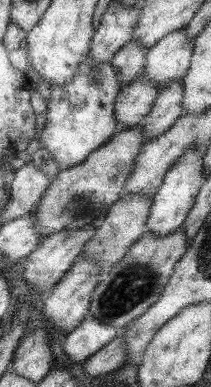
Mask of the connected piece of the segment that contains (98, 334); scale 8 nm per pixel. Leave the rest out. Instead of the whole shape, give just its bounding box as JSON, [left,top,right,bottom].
[64,318,120,364]

